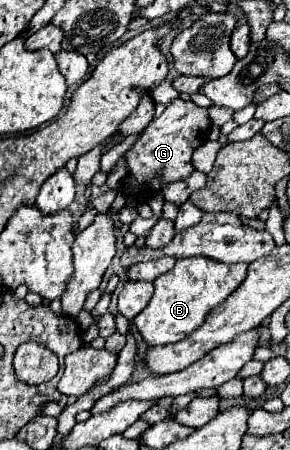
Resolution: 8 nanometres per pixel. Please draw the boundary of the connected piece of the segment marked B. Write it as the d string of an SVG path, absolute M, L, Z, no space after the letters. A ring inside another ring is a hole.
M190 257L176 261L172 271L164 273L154 281L156 289L152 301L146 305L144 311L140 311L132 319L138 333L142 335L142 341L146 345L166 345L190 335L194 329L202 325L206 315L214 307L218 307L246 279L246 269L248 265L242 263L222 265L210 261L208 257Z

